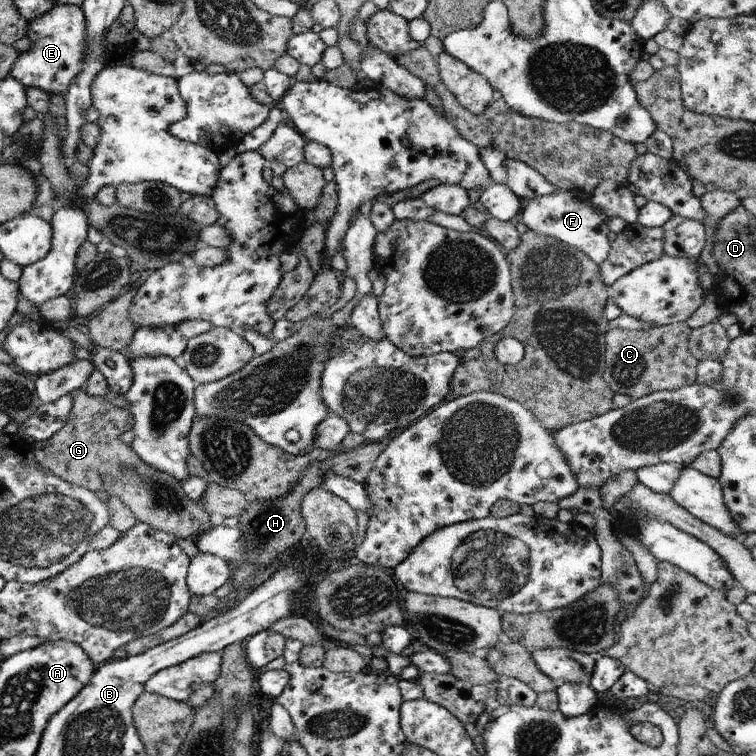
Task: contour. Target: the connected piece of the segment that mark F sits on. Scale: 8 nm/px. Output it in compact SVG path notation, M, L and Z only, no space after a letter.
M555 190L537 199L523 200L518 219L529 231L546 237L554 237L558 241L575 247L598 265L605 260L609 252L607 225L600 214L593 212L588 201L576 199L574 194L573 190Z

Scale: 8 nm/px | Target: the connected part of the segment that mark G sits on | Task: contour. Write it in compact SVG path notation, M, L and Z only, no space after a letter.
M84 387L72 390L70 394L73 406L63 426L51 438L34 441L35 462L69 484L117 497L136 521L175 538L189 538L192 542L211 526L209 514L187 498L173 476L147 466L129 445L119 443L117 437L128 430L125 410L113 406L103 397L89 396Z

